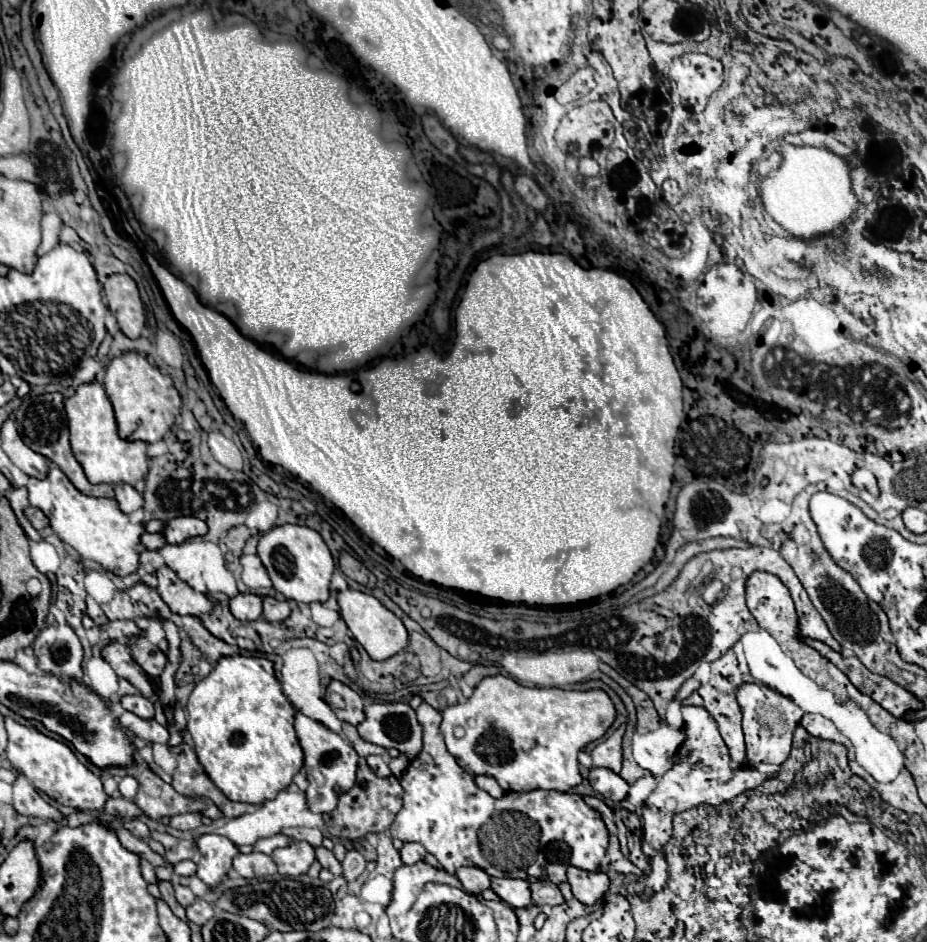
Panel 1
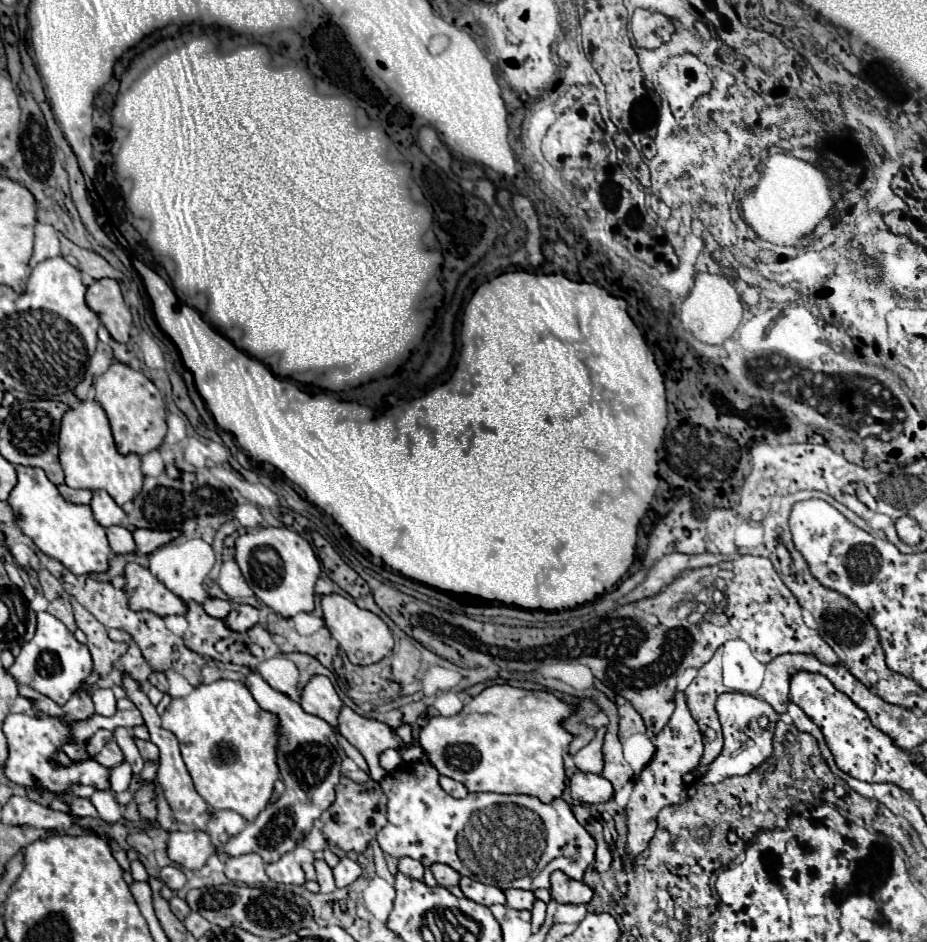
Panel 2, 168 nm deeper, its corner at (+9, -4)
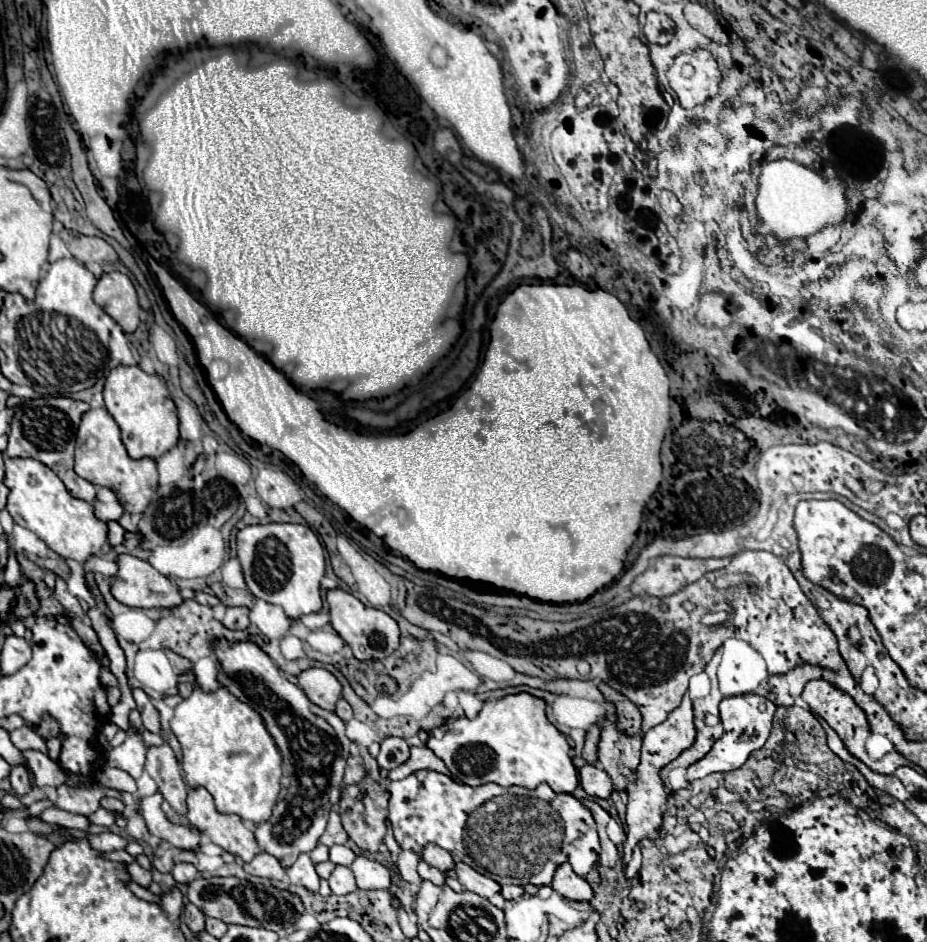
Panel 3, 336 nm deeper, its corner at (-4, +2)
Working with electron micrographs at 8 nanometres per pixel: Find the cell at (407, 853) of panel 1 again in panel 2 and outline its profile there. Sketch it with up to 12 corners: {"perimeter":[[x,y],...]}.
{"perimeter":[[402,858],[398,870],[422,880],[424,866],[412,858]]}

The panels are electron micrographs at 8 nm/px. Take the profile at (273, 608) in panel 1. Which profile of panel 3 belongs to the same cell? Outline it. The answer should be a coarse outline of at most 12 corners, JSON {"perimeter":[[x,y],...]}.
{"perimeter":[[227,608],[223,624],[229,630],[249,626],[249,608]]}

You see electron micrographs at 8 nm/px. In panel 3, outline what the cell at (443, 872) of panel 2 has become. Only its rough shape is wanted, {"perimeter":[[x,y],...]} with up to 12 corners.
{"perimeter":[[427,844],[421,858],[441,872],[453,870],[453,856]]}

